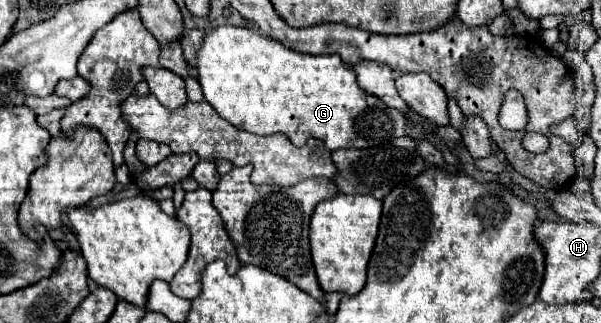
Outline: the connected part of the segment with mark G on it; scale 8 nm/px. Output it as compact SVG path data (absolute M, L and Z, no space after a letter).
M225 25L207 31L203 47L197 53L197 63L207 103L237 129L257 135L283 133L295 147L303 147L309 139L321 139L329 151L375 147L405 135L405 117L387 107L379 97L365 93L357 85L357 73L339 55L303 55L245 27Z

